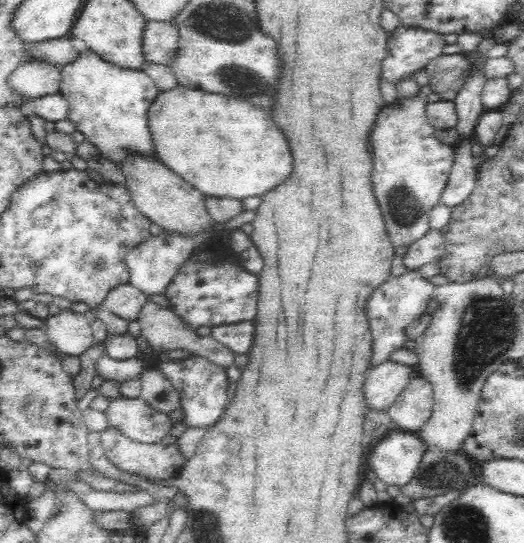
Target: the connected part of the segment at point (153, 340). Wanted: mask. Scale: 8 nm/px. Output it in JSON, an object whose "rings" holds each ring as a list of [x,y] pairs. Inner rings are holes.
{"rings":[[[146,299],[146,301],[139,307],[137,315],[138,323],[140,324],[141,333],[144,335],[149,345],[154,348],[168,348],[172,349],[188,349],[194,355],[204,356],[206,359],[221,365],[223,368],[230,367],[234,363],[234,353],[220,345],[215,339],[210,336],[200,337],[196,334],[196,330],[188,329],[180,321],[177,315],[172,313],[172,310],[160,303],[154,303]]]}

